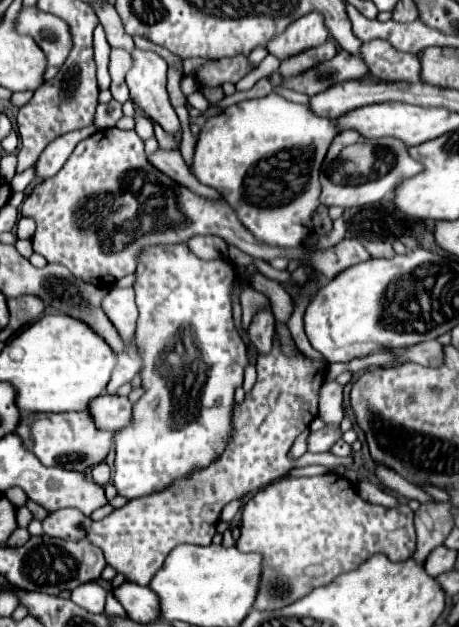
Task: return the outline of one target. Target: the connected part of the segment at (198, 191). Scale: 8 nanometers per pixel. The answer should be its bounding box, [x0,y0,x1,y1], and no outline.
[149,149,221,201]

